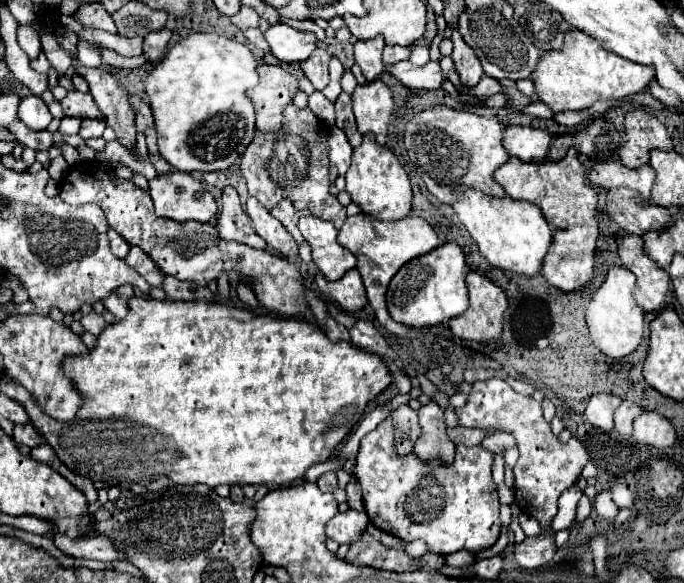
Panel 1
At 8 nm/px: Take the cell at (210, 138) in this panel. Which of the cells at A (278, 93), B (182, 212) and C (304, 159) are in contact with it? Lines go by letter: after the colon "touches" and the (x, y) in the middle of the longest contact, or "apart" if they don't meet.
A: touches (249, 97)
B: touches (186, 172)
C: touches (248, 145)

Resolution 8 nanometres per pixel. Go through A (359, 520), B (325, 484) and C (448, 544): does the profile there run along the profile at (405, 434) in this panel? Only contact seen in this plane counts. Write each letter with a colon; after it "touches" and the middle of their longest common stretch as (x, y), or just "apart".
A: apart
B: apart
C: touches (394, 443)

